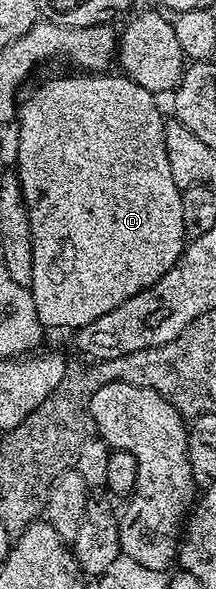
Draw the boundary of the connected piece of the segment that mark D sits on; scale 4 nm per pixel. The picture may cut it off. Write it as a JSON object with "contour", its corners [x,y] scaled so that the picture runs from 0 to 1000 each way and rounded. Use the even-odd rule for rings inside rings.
{"contour":[[[352,121],[338,131],[241,131],[204,138],[148,158],[130,173],[97,180],[93,241],[74,246],[74,280],[97,319],[167,326],[167,343],[144,343],[139,367],[148,370],[148,424],[157,426],[157,467],[148,469],[148,506],[190,547],[208,553],[338,552],[366,555],[407,552],[435,542],[491,535],[491,528],[528,528],[583,508],[639,501],[662,491],[690,491],[750,467],[801,457],[852,428],[861,401],[852,402],[852,375],[861,382],[861,357],[852,329],[838,316],[787,290],[792,267],[759,241],[759,214],[769,199],[741,194],[722,180],[727,166],[620,141],[583,127],[514,131],[500,121]]]}

